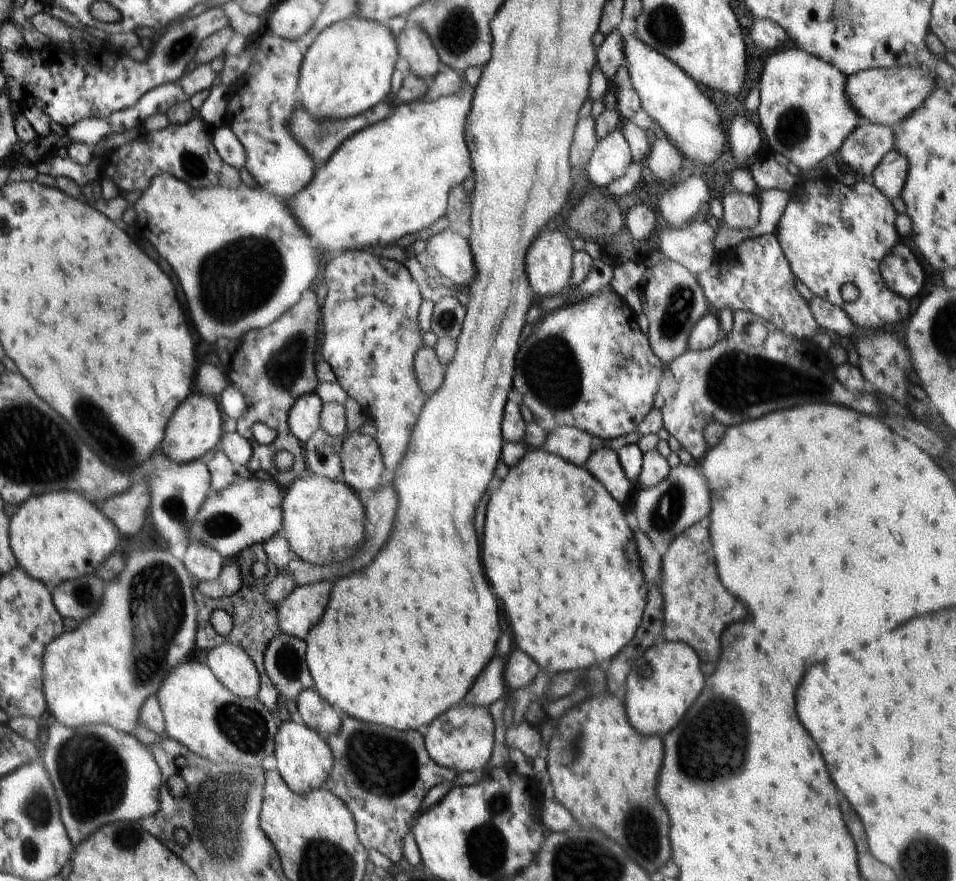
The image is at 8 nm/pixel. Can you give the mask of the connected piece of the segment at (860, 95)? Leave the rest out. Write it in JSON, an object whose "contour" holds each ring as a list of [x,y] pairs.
{"contour":[[[892,67],[891,69],[868,69],[847,75],[843,94],[849,101],[850,108],[858,118],[866,119],[875,125],[893,127],[906,120],[913,110],[920,107],[928,95],[937,86],[937,78],[927,69],[918,67]]]}

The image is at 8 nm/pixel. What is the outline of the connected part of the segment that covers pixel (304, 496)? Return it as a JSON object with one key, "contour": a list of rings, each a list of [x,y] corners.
{"contour":[[[314,474],[297,478],[282,491],[280,514],[283,522],[281,532],[284,538],[287,538],[294,556],[303,561],[315,565],[344,562],[344,546],[346,546],[346,556],[352,556],[364,544],[365,507],[362,506],[357,494],[344,481],[333,481]]]}

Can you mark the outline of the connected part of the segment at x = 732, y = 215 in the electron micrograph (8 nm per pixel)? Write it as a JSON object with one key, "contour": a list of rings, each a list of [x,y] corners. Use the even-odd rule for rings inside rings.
{"contour":[[[737,191],[727,194],[722,199],[724,213],[721,225],[734,230],[750,230],[759,221],[759,199],[756,196]]]}

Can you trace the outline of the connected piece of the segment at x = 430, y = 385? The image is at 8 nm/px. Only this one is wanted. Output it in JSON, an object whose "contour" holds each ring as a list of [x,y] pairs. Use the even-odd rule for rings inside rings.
{"contour":[[[424,345],[416,351],[414,372],[425,396],[434,394],[442,386],[444,370],[432,347]]]}

